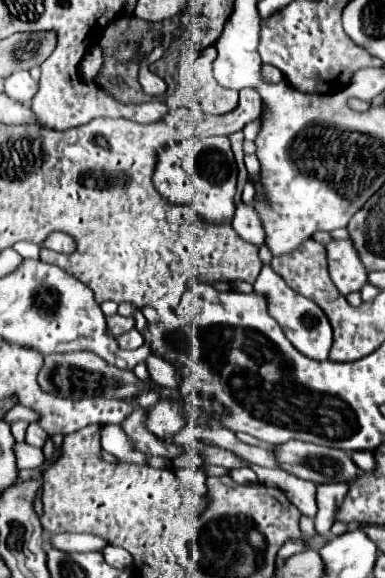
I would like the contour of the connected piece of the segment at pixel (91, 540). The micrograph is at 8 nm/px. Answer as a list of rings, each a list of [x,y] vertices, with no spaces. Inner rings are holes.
[[[48,534],[46,538],[54,548],[60,548],[64,552],[90,552],[108,546],[104,538],[92,534]]]

